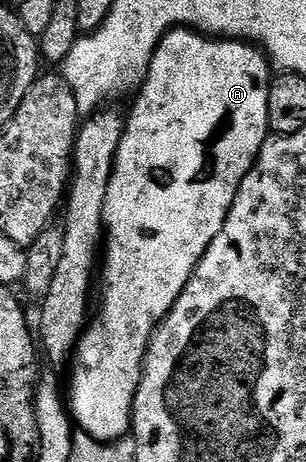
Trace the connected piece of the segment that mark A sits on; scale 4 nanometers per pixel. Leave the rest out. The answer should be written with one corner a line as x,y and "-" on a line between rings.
186,26
172,28
166,32
163,41
157,46
150,66
147,67
147,76
143,79
137,95
135,105
131,108
131,117
125,120
123,137
119,149
115,154
115,165
105,194
103,210
103,227
105,229
105,243
101,248
101,270
103,266
103,289
99,292
99,313
94,313
93,319
87,324
85,331
73,351
71,368
71,404
69,412
74,423
87,435
99,441
116,441
124,439
132,431
131,411
135,405
135,391
143,377
143,359
147,356
147,348
151,344
151,335
156,327
173,310
177,298
190,282
195,268
207,252
207,247
217,238
217,234
225,226
225,218
237,198
237,190
241,182
249,174
263,149
263,143
269,139
269,90
273,79
273,65
266,55
256,45
242,40
226,38
212,38
196,32

